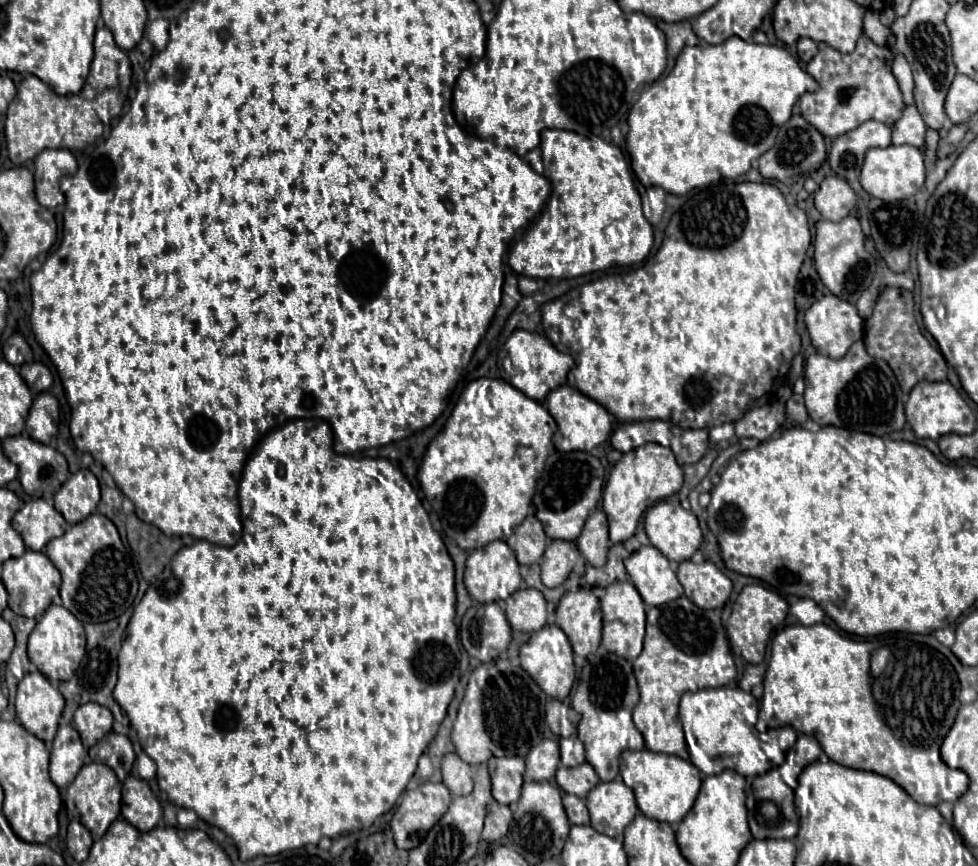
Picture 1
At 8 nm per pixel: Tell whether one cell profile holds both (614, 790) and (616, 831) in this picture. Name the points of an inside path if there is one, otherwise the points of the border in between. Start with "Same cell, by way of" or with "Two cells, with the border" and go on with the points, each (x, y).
Same cell, by way of (624, 808)

